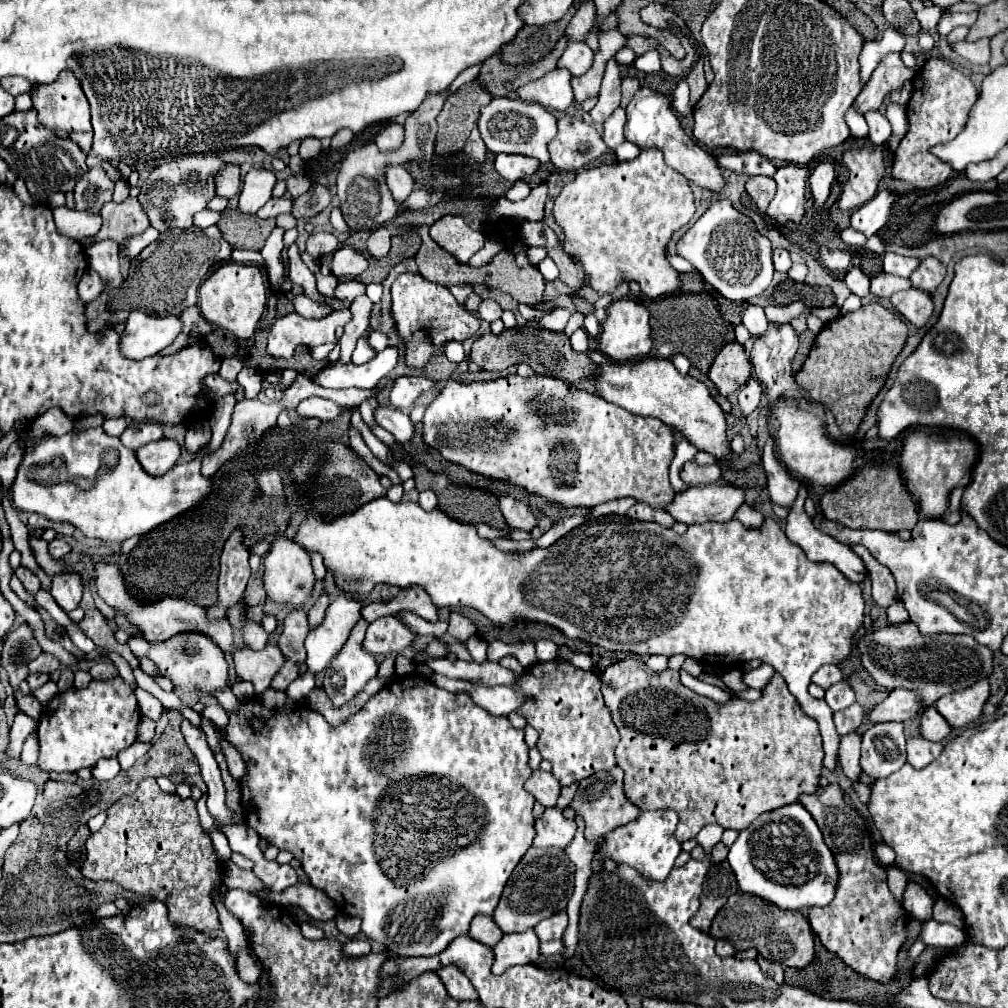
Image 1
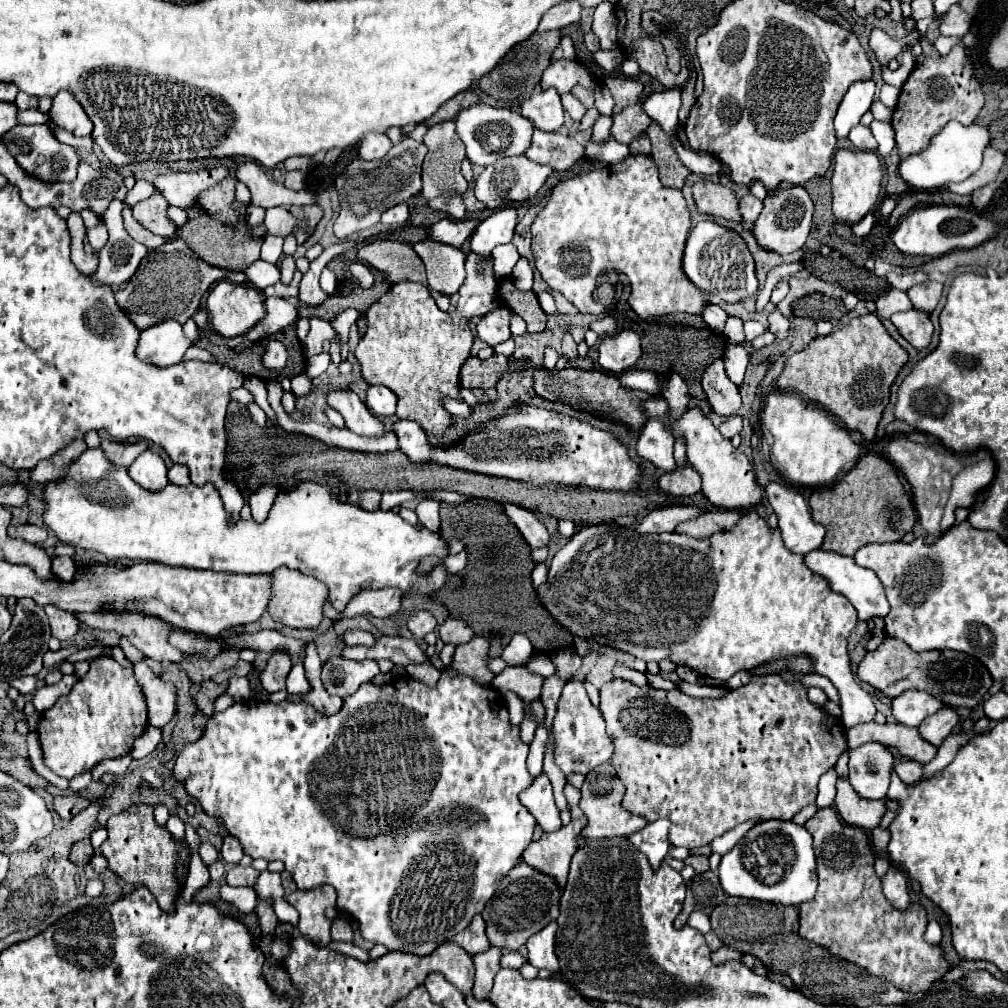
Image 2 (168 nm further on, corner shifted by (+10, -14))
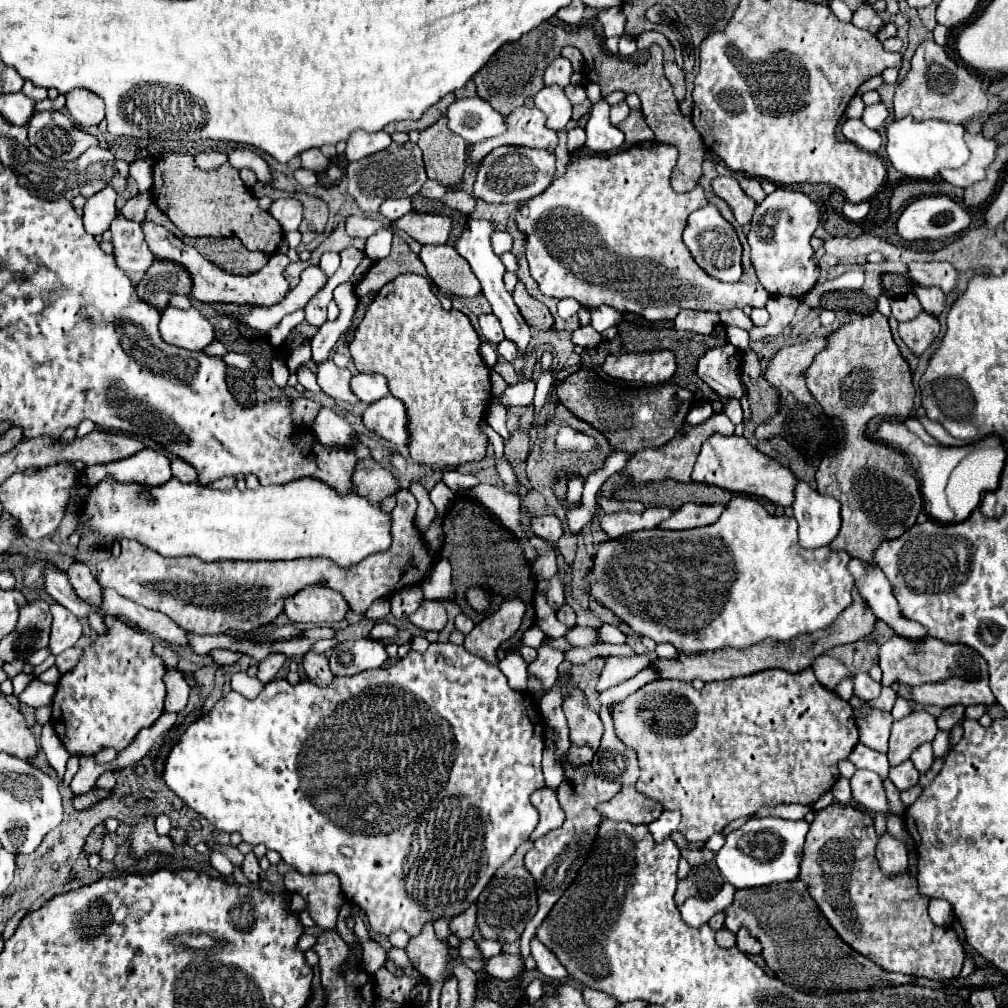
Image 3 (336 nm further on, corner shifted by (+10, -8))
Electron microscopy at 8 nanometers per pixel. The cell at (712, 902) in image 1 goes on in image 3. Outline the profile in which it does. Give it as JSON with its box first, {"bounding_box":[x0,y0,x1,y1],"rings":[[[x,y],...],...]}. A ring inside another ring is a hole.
{"bounding_box":[676,862,722,904],"rings":[[[706,862],[706,864],[700,864],[700,866],[694,866],[690,868],[688,876],[684,880],[678,882],[678,890],[676,890],[676,904],[684,904],[684,900],[688,900],[690,896],[696,896],[696,898],[712,898],[718,894],[720,886],[722,886],[722,876],[716,868],[714,862]]]}

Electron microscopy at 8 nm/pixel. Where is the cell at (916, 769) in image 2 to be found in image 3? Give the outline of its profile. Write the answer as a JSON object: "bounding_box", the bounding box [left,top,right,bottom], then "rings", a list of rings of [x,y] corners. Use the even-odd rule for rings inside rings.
{"bounding_box":[890,760,920,790],"rings":[[[904,760],[900,766],[894,766],[890,770],[890,780],[894,782],[894,786],[898,790],[906,790],[906,788],[916,786],[918,776],[920,776],[920,772],[912,766],[912,760]]]}

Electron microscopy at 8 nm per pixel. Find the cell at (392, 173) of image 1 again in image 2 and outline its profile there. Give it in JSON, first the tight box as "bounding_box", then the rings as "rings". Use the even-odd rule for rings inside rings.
{"bounding_box":[382,204,408,226],"rings":[[[398,204],[398,206],[392,206],[388,208],[384,214],[382,214],[382,224],[396,224],[396,226],[402,226],[408,222],[408,206],[406,204]]]}

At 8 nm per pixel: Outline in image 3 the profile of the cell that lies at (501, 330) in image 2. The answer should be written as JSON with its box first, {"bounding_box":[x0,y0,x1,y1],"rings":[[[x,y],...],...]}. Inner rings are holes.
{"bounding_box":[478,314,504,344],"rings":[[[482,314],[478,318],[480,322],[480,330],[482,330],[482,336],[492,342],[492,344],[500,344],[504,340],[504,332],[502,332],[502,326],[500,326],[500,320],[496,318],[496,314]]]}

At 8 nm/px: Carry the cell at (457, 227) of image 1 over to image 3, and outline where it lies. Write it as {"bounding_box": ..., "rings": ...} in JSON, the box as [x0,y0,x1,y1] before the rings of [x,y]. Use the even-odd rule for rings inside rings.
{"bounding_box":[420,246,480,296],"rings":[[[422,246],[420,260],[424,262],[428,276],[442,294],[450,296],[476,296],[480,294],[480,282],[472,274],[472,268],[452,246]]]}

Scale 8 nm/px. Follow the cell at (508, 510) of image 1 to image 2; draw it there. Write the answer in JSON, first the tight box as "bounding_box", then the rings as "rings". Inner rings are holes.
{"bounding_box":[504,504,550,548],"rings":[[[506,504],[504,506],[508,518],[518,526],[518,530],[522,532],[524,540],[530,544],[530,548],[542,548],[548,546],[550,542],[550,532],[546,530],[546,526],[526,508],[520,508],[516,504]]]}

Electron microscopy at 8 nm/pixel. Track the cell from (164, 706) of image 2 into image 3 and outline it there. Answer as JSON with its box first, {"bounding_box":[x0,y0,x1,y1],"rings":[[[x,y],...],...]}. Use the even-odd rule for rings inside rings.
{"bounding_box":[164,668,190,712],"rings":[[[166,668],[164,684],[166,684],[164,712],[182,712],[188,704],[188,692],[190,692],[190,686],[188,682],[184,682],[182,672],[174,668]]]}

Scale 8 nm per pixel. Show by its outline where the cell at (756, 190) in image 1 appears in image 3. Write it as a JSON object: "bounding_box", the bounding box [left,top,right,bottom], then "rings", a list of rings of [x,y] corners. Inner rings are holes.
{"bounding_box":[740,178,766,204],"rings":[[[744,178],[744,180],[740,182],[740,186],[742,186],[742,190],[744,190],[756,204],[766,198],[766,194],[764,194],[764,190],[762,190],[762,186],[760,186],[760,180],[756,180],[756,178]]]}

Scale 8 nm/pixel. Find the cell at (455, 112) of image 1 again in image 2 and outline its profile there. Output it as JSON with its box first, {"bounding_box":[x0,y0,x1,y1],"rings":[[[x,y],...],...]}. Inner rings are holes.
{"bounding_box":[422,120,468,200],"rings":[[[448,120],[448,122],[440,122],[436,126],[430,126],[424,136],[424,144],[428,146],[428,154],[426,154],[424,166],[422,166],[422,182],[424,182],[422,196],[426,200],[436,198],[436,196],[454,196],[454,194],[464,196],[468,190],[468,182],[460,174],[460,164],[464,160],[464,144],[456,136],[454,122]]]}

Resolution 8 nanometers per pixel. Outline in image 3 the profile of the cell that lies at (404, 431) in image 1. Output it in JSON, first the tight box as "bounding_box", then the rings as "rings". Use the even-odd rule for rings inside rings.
{"bounding_box":[318,360,360,406],"rings":[[[326,360],[322,364],[318,364],[318,386],[322,388],[322,392],[326,392],[328,396],[332,396],[338,402],[346,402],[350,406],[354,406],[356,402],[360,402],[356,398],[356,394],[352,394],[350,390],[350,370],[346,368],[338,368],[332,360]]]}

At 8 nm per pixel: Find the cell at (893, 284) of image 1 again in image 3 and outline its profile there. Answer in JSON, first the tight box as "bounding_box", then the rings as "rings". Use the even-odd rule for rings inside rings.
{"bounding_box":[890,292,922,322],"rings":[[[908,292],[904,296],[892,296],[890,304],[892,304],[892,316],[898,322],[912,320],[912,318],[916,318],[916,314],[922,312],[922,306],[920,306],[918,298],[912,292]]]}

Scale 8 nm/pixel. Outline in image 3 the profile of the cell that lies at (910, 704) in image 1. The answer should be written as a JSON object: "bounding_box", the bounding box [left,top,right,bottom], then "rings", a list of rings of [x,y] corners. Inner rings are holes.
{"bounding_box":[910,678,996,706],"rings":[[[948,678],[944,682],[928,682],[924,686],[914,686],[910,700],[920,706],[972,706],[972,704],[994,704],[996,698],[990,690],[988,680],[966,682],[962,678]]]}

